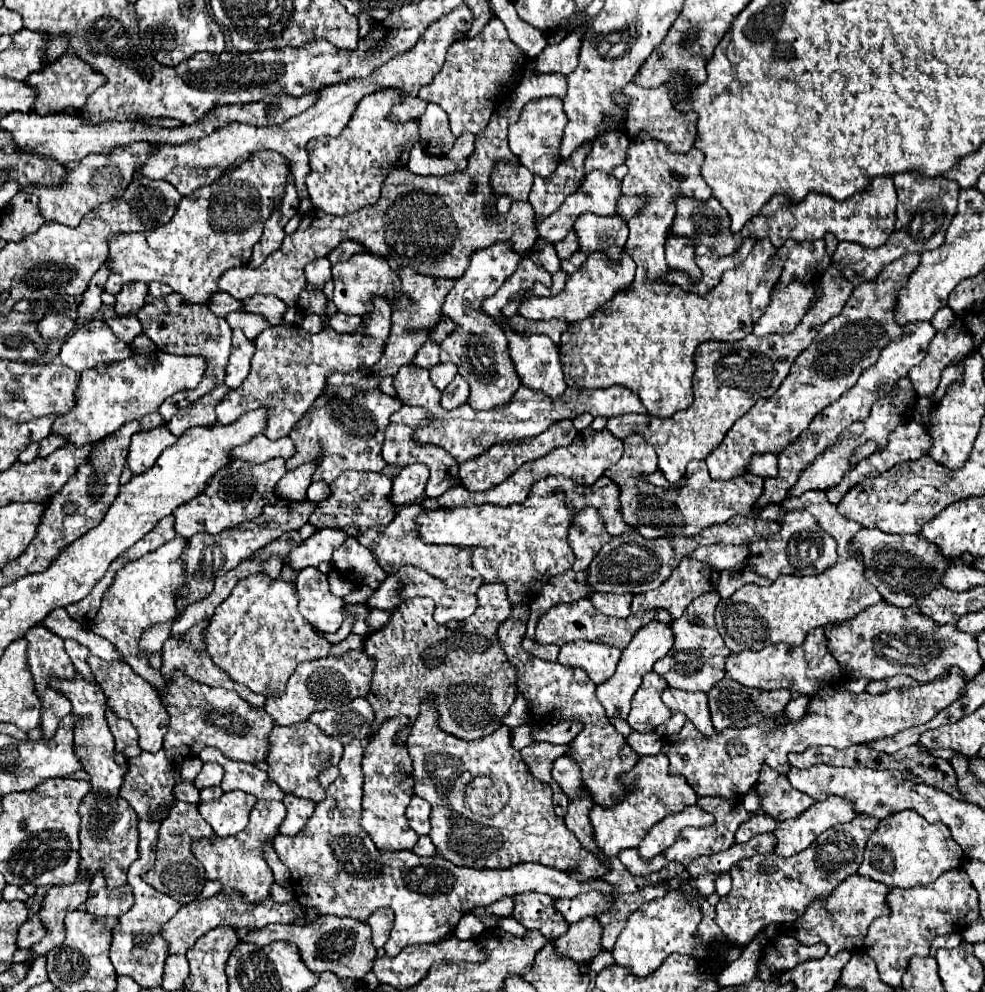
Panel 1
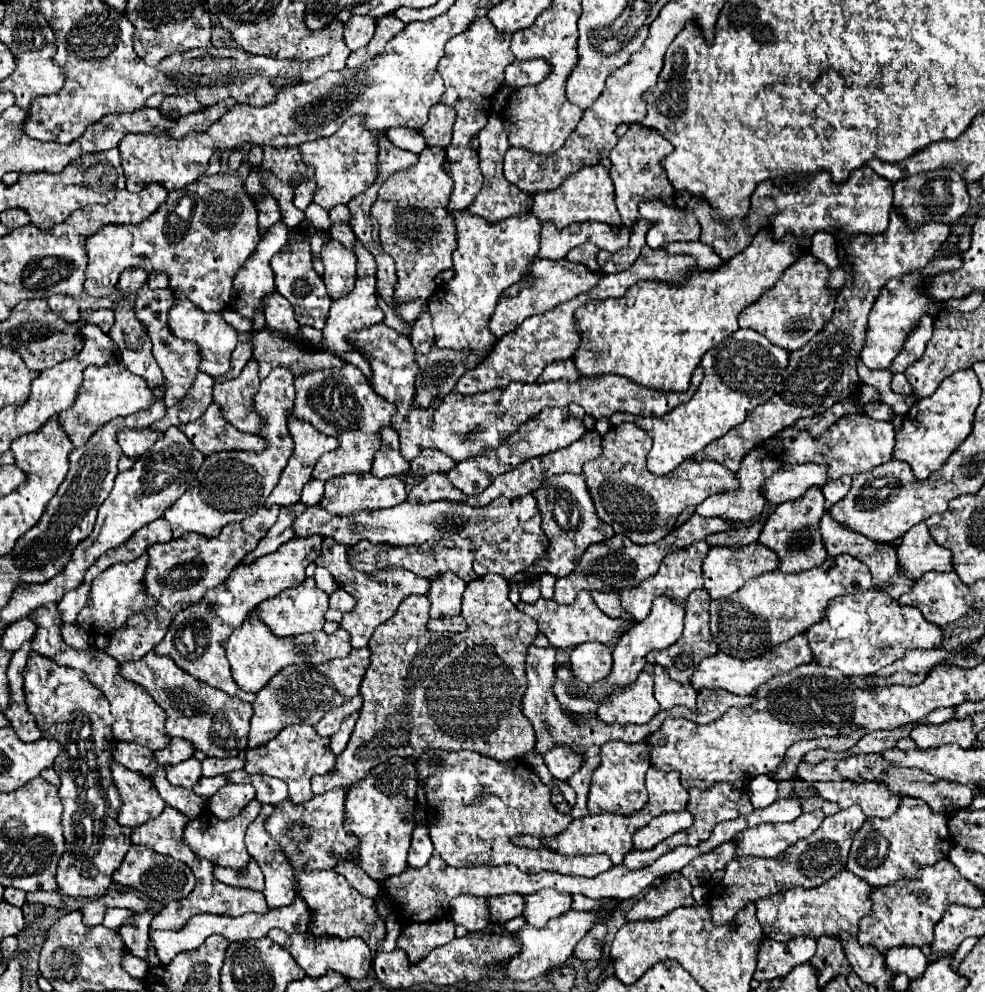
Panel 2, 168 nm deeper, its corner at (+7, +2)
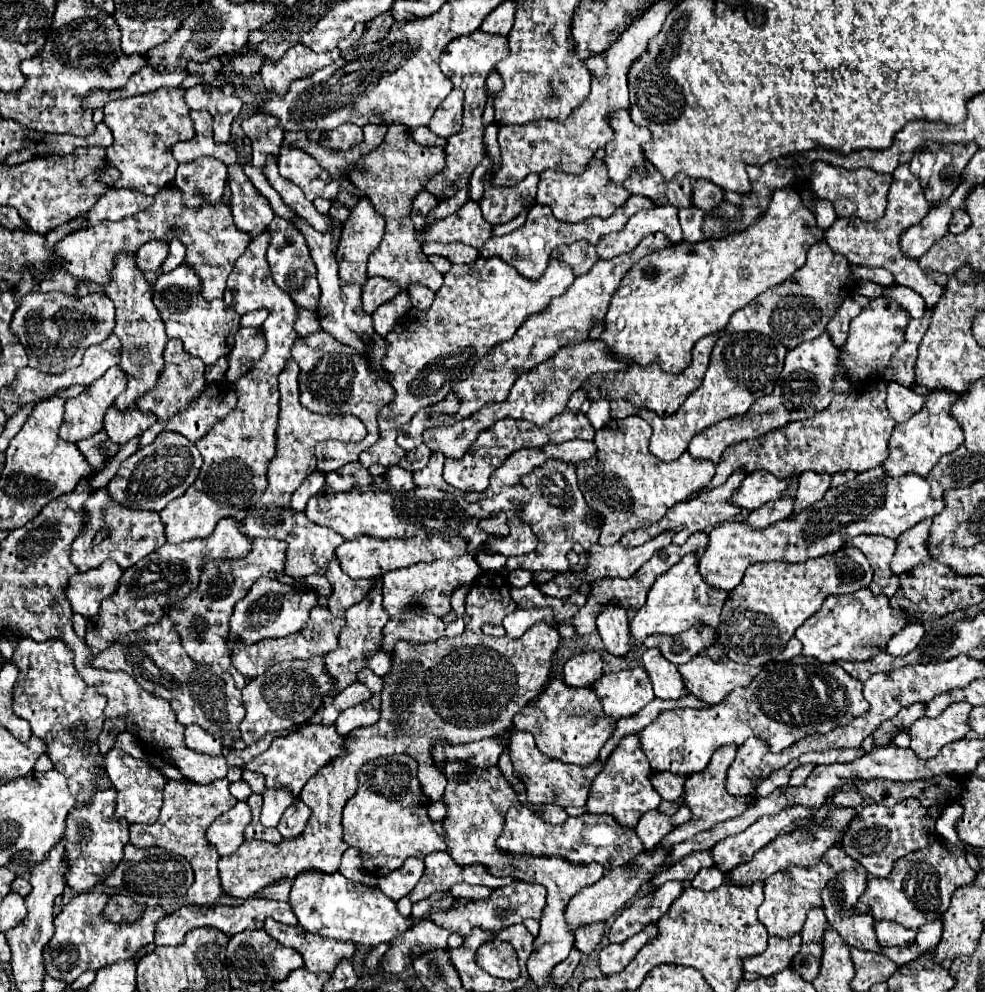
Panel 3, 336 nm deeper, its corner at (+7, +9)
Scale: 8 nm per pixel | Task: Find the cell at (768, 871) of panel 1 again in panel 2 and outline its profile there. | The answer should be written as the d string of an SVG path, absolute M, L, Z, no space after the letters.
M860 807L844 809L832 817L826 817L824 823L806 839L800 839L796 845L788 847L780 857L764 859L764 857L734 857L728 867L722 883L710 895L708 907L712 911L712 923L722 927L734 927L734 917L748 903L756 903L758 899L772 897L776 893L784 893L786 889L804 887L812 889L842 873L848 861L848 853L852 847L854 833L864 825L866 815Z

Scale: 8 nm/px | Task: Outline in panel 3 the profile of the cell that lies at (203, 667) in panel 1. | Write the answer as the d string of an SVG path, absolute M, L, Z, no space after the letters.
M252 540L252 550L244 554L244 558L234 558L232 562L206 562L204 570L200 574L200 584L192 594L182 600L182 610L170 612L170 618L176 622L176 630L182 636L182 646L194 658L202 664L220 664L224 670L228 670L234 676L234 682L238 688L244 688L246 678L230 664L230 652L226 644L228 636L228 620L232 616L232 610L238 600L248 594L252 584L260 576L272 576L278 578L284 572L284 560L286 560L286 544L280 540Z

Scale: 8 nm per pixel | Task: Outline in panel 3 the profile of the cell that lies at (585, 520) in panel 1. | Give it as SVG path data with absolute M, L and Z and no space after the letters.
M548 460L544 462L544 466L538 466L536 470L532 470L532 474L526 474L520 480L522 486L526 486L530 490L530 500L528 504L524 504L524 510L520 512L520 516L532 526L532 532L538 538L538 546L534 552L530 554L522 554L522 556L512 556L506 562L508 570L554 570L554 572L568 572L568 558L566 554L572 550L572 544L580 544L584 548L584 552L590 550L590 546L594 546L598 542L600 536L600 528L586 524L588 518L592 518L592 510L588 508L588 504L582 498L582 492L578 488L576 482L576 466L570 462L560 462L560 460Z

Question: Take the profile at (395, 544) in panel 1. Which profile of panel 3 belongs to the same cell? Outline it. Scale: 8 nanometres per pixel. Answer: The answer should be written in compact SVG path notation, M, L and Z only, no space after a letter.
M360 536L350 542L344 542L336 548L336 558L340 562L340 568L354 580L358 578L376 578L384 576L390 570L398 570L404 566L412 566L416 562L424 562L424 548L416 540L380 540L380 538L368 538Z

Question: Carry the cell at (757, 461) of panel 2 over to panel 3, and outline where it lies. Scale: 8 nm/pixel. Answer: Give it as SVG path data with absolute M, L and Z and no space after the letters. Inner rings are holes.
M736 470L736 474L732 474L722 486L716 486L716 488L712 488L710 492L700 494L698 498L694 498L694 500L690 500L690 502L680 502L676 504L676 506L672 506L672 510L668 510L666 516L664 516L660 522L656 522L656 524L652 524L652 526L648 526L648 528L630 530L628 534L624 534L624 538L620 540L620 544L622 544L622 546L628 546L628 548L634 548L634 546L640 546L640 544L652 540L654 536L658 536L658 534L662 534L662 532L666 532L666 530L674 530L676 534L672 542L674 542L676 546L682 546L694 532L700 532L700 530L706 530L706 528L714 528L714 526L718 526L718 524L722 524L722 522L732 520L732 518L740 512L740 508L734 506L734 504L730 504L730 498L732 498L734 490L740 486L740 482L744 480L744 476L746 476L744 470ZM678 526L683 526L686 529L680 529L678 532Z

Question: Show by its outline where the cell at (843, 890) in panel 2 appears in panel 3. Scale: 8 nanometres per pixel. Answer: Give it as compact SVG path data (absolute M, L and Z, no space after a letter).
M832 846L824 854L820 864L816 864L816 866L810 866L810 868L794 866L792 870L780 870L780 874L772 874L772 878L768 878L766 888L764 888L764 902L758 908L758 920L766 926L770 936L790 938L790 936L798 934L804 926L808 910L814 908L814 906L822 906L820 892L822 892L824 884L834 874L852 870L854 866L858 866L856 860L848 858L848 854L844 854L844 850L840 846Z

